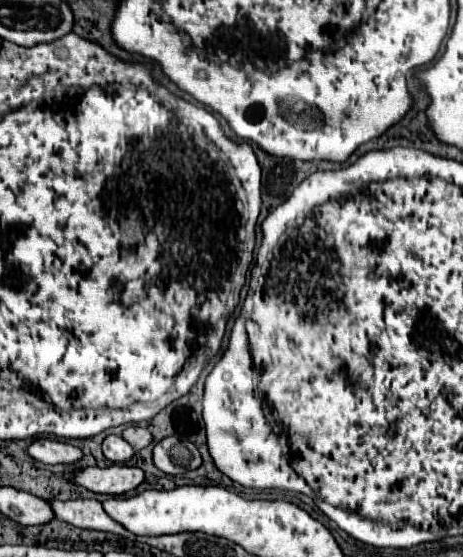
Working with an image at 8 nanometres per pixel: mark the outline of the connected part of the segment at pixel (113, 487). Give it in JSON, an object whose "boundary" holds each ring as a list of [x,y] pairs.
{"boundary":[[[112,464],[106,468],[88,466],[72,476],[72,482],[76,486],[110,496],[118,496],[128,490],[134,490],[142,480],[144,480],[144,472],[140,468],[126,464]]]}

